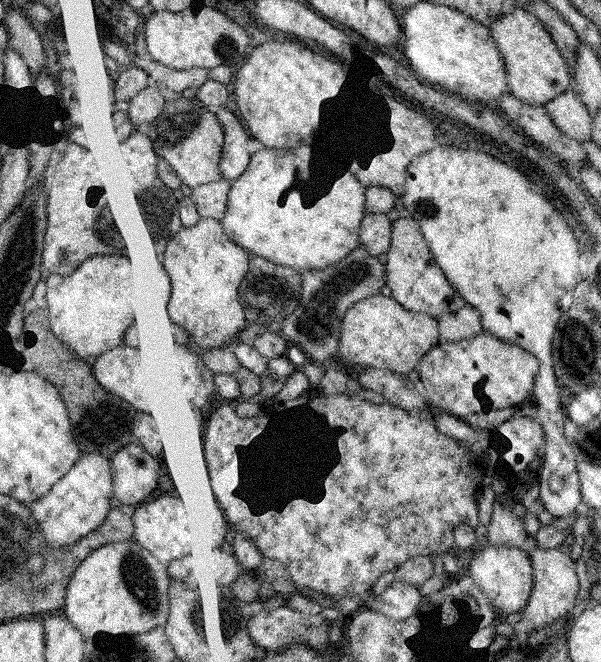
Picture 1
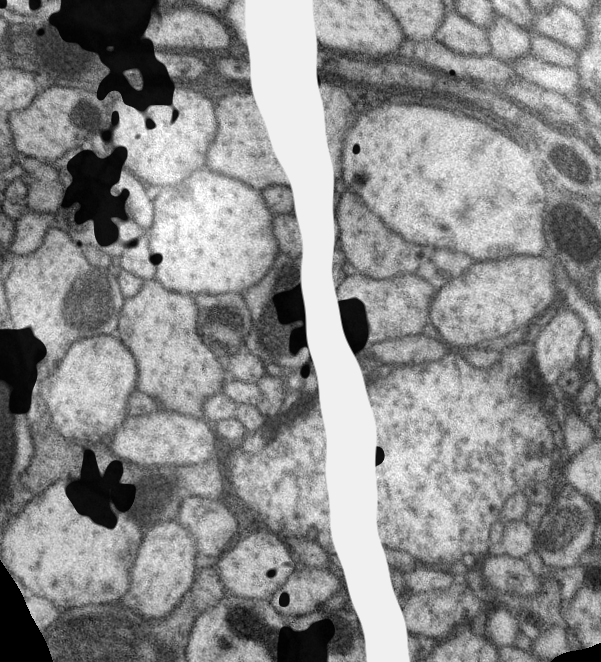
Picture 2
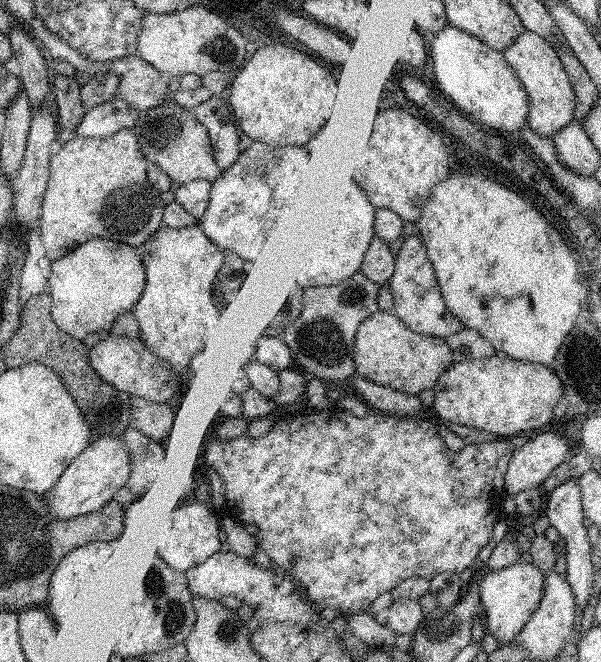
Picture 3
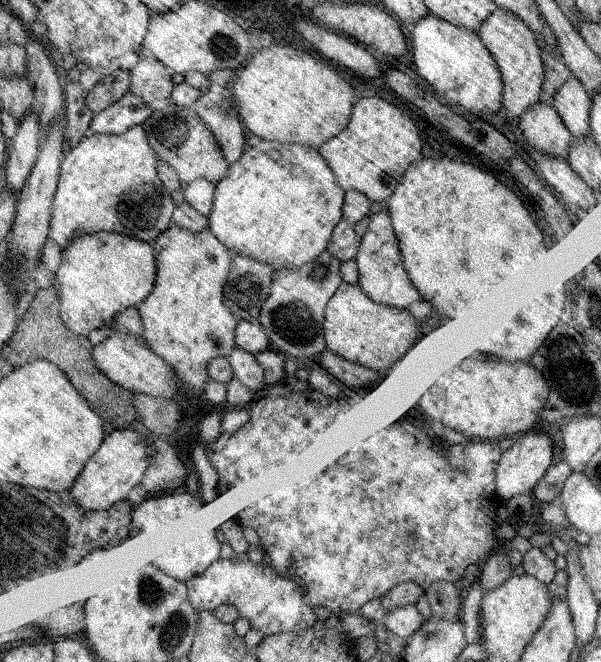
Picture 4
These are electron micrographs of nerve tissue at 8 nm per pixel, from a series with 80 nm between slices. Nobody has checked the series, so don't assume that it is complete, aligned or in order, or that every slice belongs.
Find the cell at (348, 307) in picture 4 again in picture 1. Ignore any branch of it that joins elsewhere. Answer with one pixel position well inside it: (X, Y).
(377, 333)

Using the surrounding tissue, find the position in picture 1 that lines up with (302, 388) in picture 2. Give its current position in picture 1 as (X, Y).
(314, 384)

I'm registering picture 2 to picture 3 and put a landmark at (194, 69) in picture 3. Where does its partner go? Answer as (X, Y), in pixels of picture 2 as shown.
(76, 145)

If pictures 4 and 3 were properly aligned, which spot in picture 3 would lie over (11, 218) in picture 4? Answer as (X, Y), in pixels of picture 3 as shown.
(1, 224)

